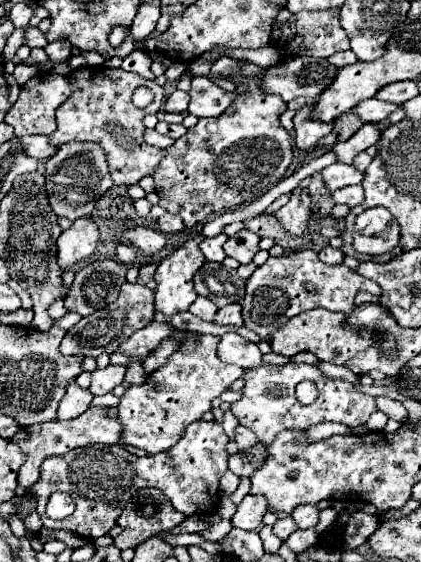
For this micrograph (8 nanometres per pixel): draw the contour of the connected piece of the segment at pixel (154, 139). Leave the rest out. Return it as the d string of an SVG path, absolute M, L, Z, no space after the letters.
M146 129L146 131L144 131L144 139L148 139L150 145L162 147L162 149L174 145L174 139L170 139L170 137L166 137L166 135L160 135L156 129Z

